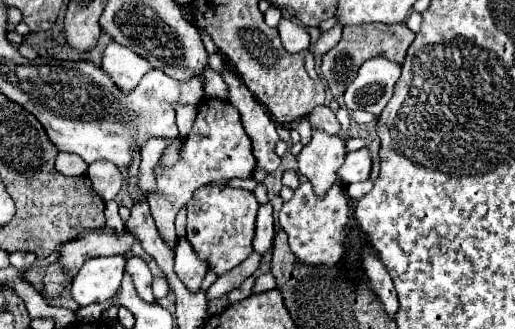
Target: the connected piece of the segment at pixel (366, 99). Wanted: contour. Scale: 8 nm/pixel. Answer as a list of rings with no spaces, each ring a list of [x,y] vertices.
[[[384,56],[366,60],[354,82],[344,92],[344,104],[348,110],[366,110],[376,116],[384,110],[394,94],[394,84],[400,78],[402,66]]]

